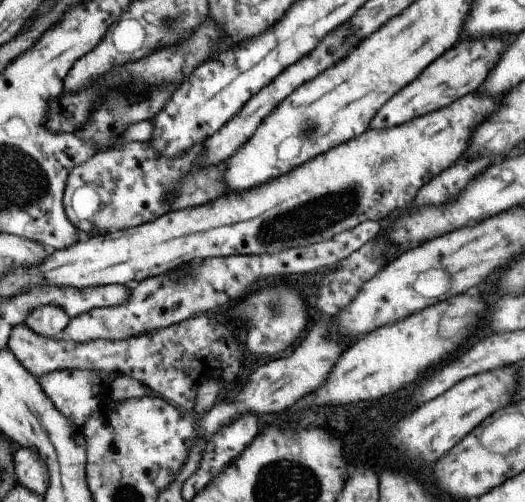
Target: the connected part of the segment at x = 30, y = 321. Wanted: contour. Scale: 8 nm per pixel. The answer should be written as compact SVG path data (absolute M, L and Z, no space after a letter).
M40 305L27 313L24 323L34 333L48 338L60 335L60 331L68 325L70 317L60 307L54 305Z

